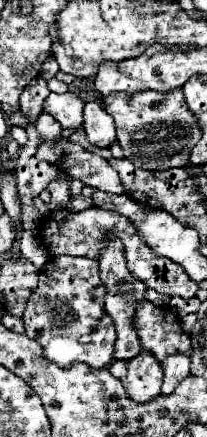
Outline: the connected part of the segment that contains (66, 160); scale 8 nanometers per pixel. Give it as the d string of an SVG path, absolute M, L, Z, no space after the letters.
M41 113L39 121L35 123L35 127L39 129L41 137L45 139L39 149L37 149L37 155L39 159L45 159L49 163L53 163L59 171L65 171L67 175L83 181L85 185L91 185L99 191L107 191L107 193L115 193L115 195L121 195L123 193L123 185L121 185L121 179L117 175L117 171L99 155L93 155L89 151L85 151L81 145L75 145L75 143L69 143L67 139L61 139L59 133L61 133L61 127L57 125L57 121L53 119L53 115L49 113Z

